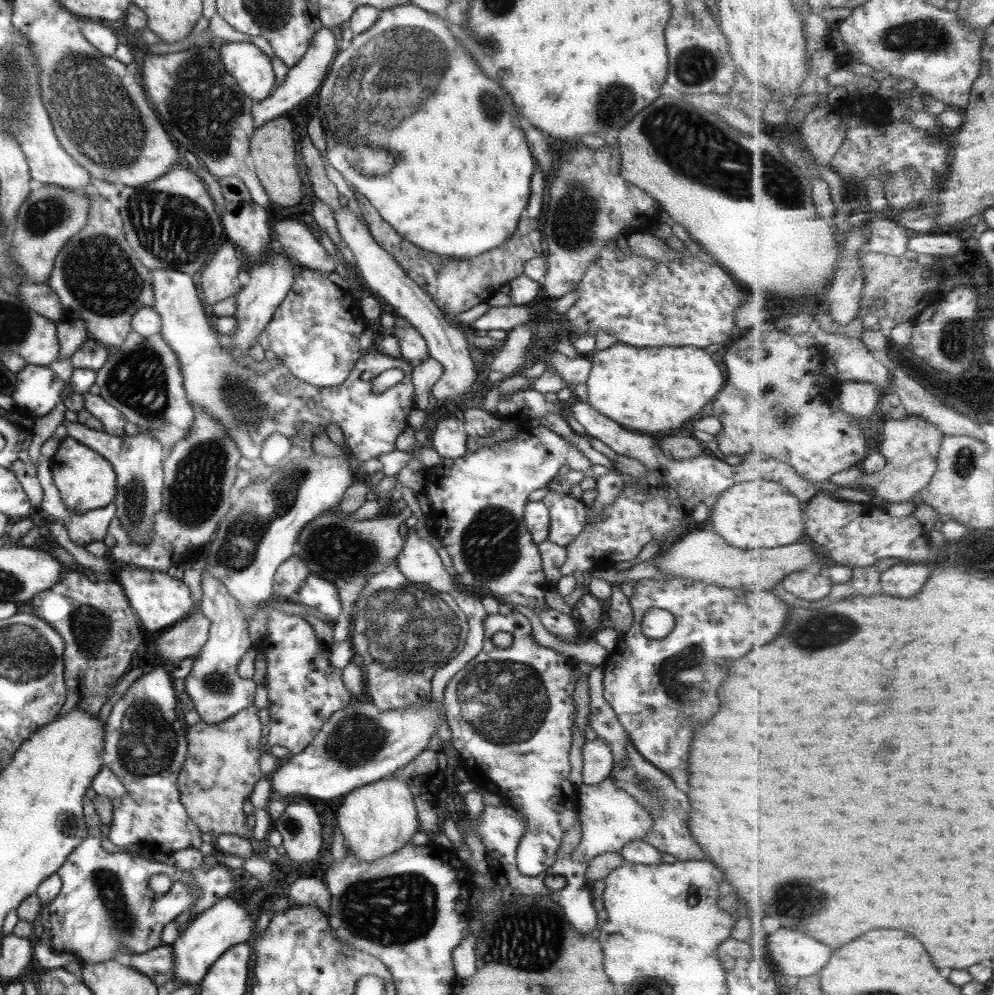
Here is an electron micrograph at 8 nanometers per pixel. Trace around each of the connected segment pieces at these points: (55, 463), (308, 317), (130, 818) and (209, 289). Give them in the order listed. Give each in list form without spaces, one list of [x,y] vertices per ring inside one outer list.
[[[65,436],[49,459],[49,465],[53,484],[57,487],[63,504],[75,514],[103,508],[112,502],[115,496],[116,474],[111,463],[75,439]]]
[[[310,268],[300,271],[256,342],[271,350],[297,380],[317,388],[339,386],[363,353],[357,340],[366,324],[359,300],[333,284],[326,274]]]
[[[154,662],[149,673],[139,676],[132,684],[126,686],[125,693],[109,710],[104,725],[103,750],[99,754],[99,762],[117,776],[124,788],[121,796],[110,800],[112,815],[105,837],[121,849],[126,844],[136,844],[139,848],[171,854],[185,848],[198,850],[201,846],[201,831],[180,803],[176,785],[181,763],[187,755],[187,727],[173,711],[178,699],[175,697],[172,681],[168,667]]]
[[[227,240],[217,246],[214,256],[198,272],[203,302],[215,304],[242,287],[237,281],[241,256],[239,248]]]

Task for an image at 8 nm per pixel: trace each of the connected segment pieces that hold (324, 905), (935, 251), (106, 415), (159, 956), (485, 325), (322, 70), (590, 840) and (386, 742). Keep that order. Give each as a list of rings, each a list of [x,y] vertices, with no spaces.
[[[297,878],[287,886],[287,898],[294,906],[314,904],[324,914],[331,906],[329,896],[324,881],[319,882],[315,878]]]
[[[912,233],[909,239],[909,250],[919,254],[929,254],[932,256],[957,256],[957,252],[963,248],[965,240],[945,234],[925,234]]]
[[[84,392],[78,401],[83,410],[87,410],[93,415],[102,426],[103,432],[113,436],[123,436],[123,426],[125,426],[125,417],[115,410],[113,406],[107,404],[99,395],[93,395]]]
[[[169,942],[141,954],[130,954],[127,964],[139,974],[153,978],[155,974],[172,974],[172,948]]]
[[[529,305],[489,306],[487,311],[470,325],[475,330],[504,330],[507,332],[519,324],[529,322],[529,318],[532,318],[532,310],[529,308]]]
[[[319,27],[319,30],[310,38],[309,46],[303,53],[301,60],[287,71],[283,84],[277,84],[267,98],[255,101],[255,104],[253,104],[251,116],[253,116],[253,126],[255,128],[259,128],[267,121],[284,116],[287,110],[291,110],[301,100],[305,100],[307,96],[313,94],[319,88],[319,84],[322,83],[323,77],[326,76],[331,61],[335,58],[334,44],[336,39],[333,37],[332,29]]]
[[[611,776],[598,785],[581,783],[576,789],[576,815],[581,829],[579,844],[570,854],[573,862],[589,862],[594,856],[607,852],[619,853],[624,844],[642,839],[652,830],[652,818],[647,811],[624,790],[614,785]]]
[[[430,699],[430,702],[427,704],[420,704],[420,706],[408,706],[407,708],[395,709],[395,710],[386,710],[381,712],[371,701],[352,701],[347,706],[340,708],[337,712],[334,712],[326,721],[325,724],[320,728],[319,732],[316,732],[315,739],[309,743],[309,745],[303,749],[300,754],[293,755],[287,761],[287,763],[280,765],[272,772],[268,778],[270,782],[270,788],[272,794],[281,798],[283,800],[290,800],[293,797],[304,797],[307,796],[310,800],[329,800],[329,798],[337,798],[337,796],[343,797],[348,792],[351,792],[353,789],[359,788],[364,784],[371,784],[378,779],[383,779],[386,777],[391,777],[392,774],[403,765],[407,764],[409,761],[413,760],[421,750],[427,746],[427,742],[431,740],[431,735],[436,731],[437,725],[440,723],[441,719],[444,719],[444,713],[441,714],[441,718],[437,717],[437,712],[435,710],[435,704]]]

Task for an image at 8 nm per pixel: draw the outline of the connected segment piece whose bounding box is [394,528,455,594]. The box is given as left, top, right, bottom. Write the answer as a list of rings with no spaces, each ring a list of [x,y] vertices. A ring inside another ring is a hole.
[[[414,528],[406,530],[406,538],[395,562],[399,572],[405,580],[413,583],[421,583],[437,592],[447,592],[455,589],[453,580],[445,572],[440,556],[430,542],[417,537]]]

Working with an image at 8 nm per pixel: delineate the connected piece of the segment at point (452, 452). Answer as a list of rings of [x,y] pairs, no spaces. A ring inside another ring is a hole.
[[[447,417],[436,423],[429,446],[441,458],[456,459],[464,455],[466,438],[463,421]]]

